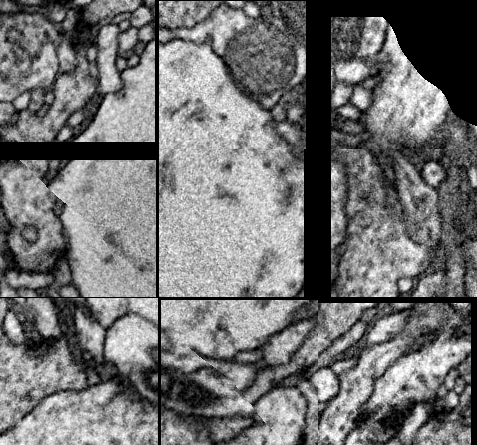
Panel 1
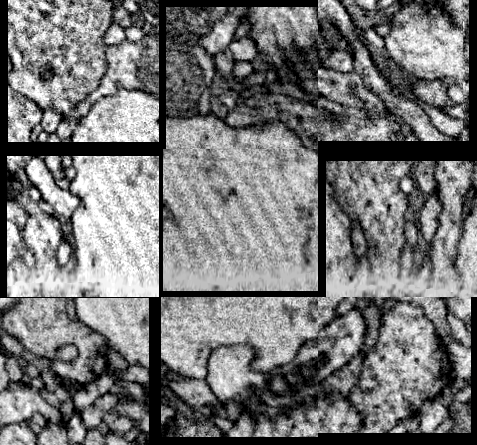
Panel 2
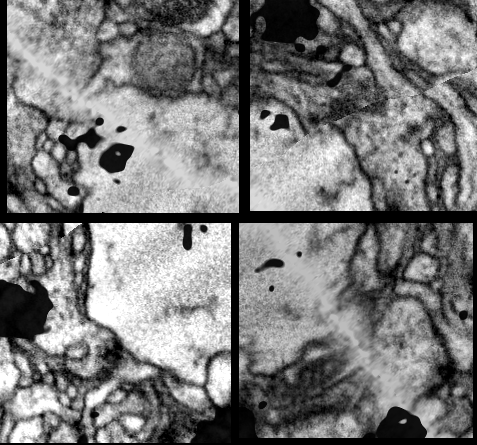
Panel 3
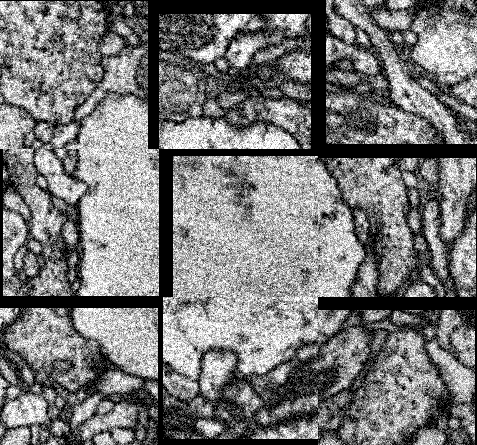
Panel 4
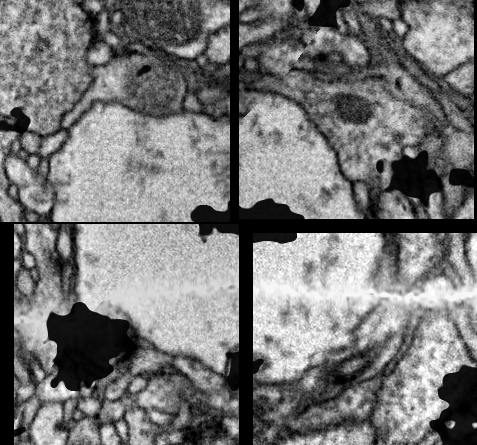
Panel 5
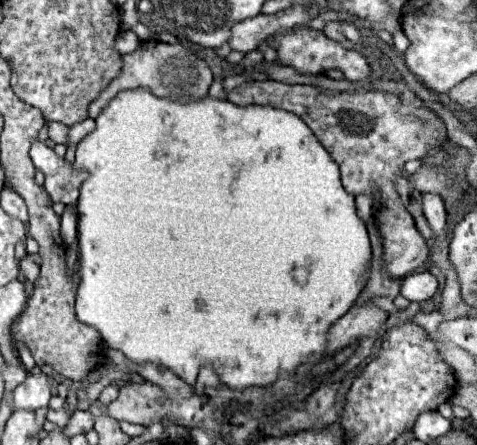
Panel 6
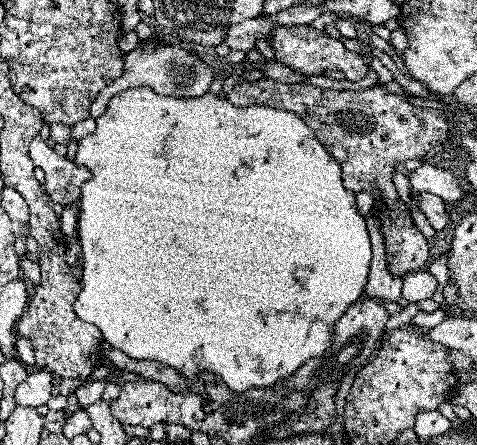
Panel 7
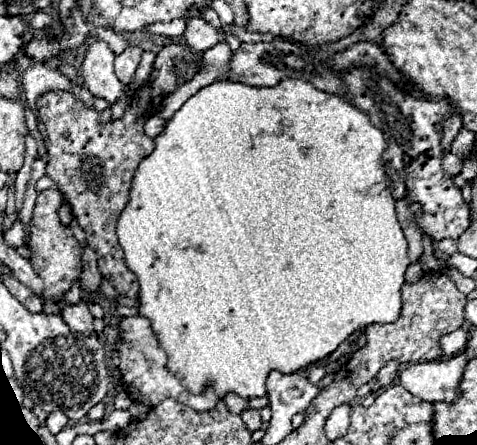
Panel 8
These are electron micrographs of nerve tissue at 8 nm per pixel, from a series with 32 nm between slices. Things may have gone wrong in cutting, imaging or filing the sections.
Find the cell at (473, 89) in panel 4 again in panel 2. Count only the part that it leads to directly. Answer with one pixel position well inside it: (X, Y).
(434, 93)

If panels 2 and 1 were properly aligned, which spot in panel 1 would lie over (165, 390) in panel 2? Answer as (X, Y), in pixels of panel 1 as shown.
(68, 313)

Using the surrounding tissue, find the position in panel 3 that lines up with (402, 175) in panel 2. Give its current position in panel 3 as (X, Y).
(422, 139)

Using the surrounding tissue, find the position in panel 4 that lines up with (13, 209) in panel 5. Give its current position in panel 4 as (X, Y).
(42, 197)

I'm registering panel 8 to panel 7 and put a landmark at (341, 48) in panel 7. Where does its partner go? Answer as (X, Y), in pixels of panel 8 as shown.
(36, 223)

